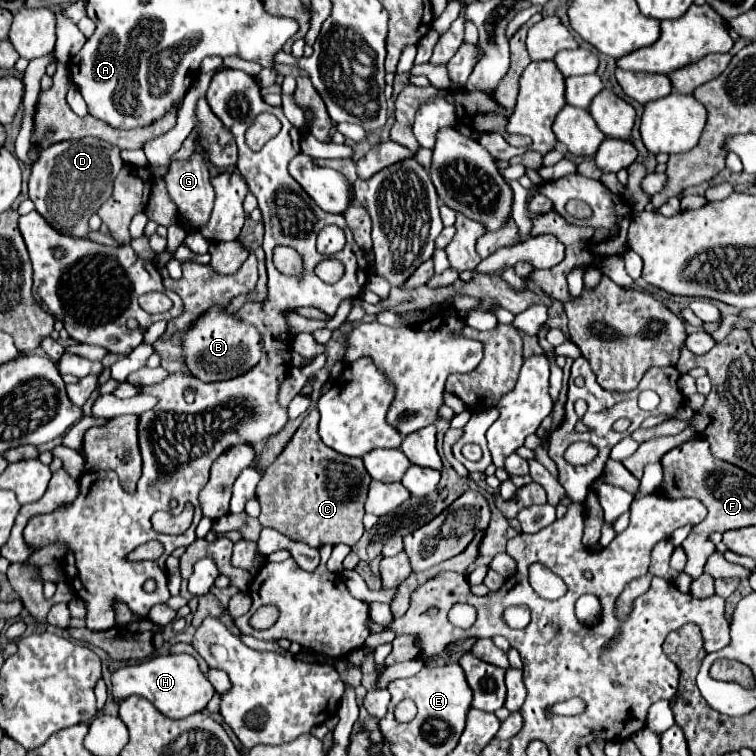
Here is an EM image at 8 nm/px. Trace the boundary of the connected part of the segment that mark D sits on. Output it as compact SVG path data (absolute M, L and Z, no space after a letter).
M84 137L74 141L56 143L38 153L30 175L30 199L36 211L62 235L86 237L90 227L88 219L98 213L100 205L112 195L112 183L124 167L120 149L104 143L102 139Z

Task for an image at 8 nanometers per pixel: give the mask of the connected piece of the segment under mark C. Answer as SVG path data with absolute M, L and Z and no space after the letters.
M312 407L290 443L264 471L264 477L256 487L256 499L262 505L260 523L280 531L292 541L308 543L312 547L326 543L354 545L364 533L362 517L370 475L362 459L346 457L324 445L318 435L318 421L320 411Z

